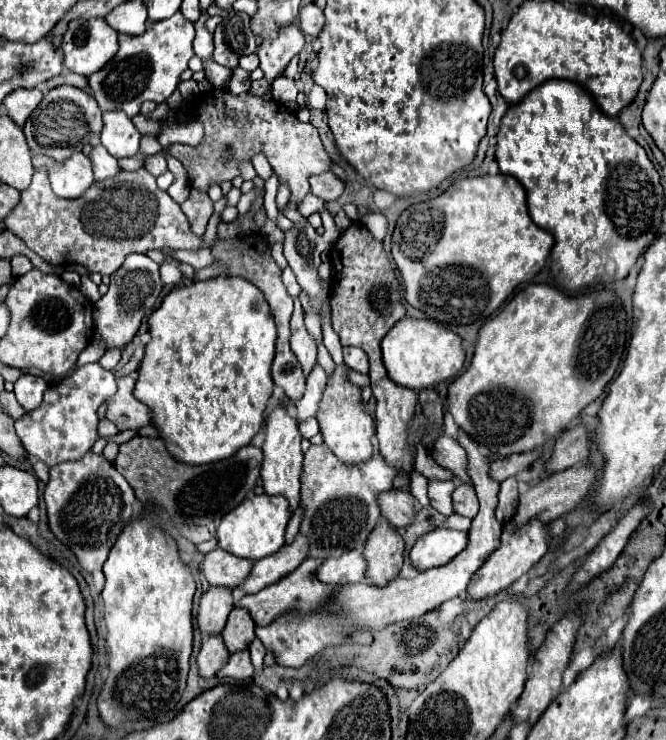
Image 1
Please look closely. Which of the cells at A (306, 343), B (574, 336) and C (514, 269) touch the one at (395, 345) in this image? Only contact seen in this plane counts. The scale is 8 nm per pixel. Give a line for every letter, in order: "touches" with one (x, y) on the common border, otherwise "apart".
A: apart
B: touches (459, 375)
C: touches (436, 320)

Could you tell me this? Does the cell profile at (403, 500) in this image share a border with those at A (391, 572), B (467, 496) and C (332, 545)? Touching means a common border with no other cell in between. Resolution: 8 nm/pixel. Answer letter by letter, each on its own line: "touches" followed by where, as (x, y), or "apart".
A: touches (389, 523)
B: apart
C: touches (377, 503)

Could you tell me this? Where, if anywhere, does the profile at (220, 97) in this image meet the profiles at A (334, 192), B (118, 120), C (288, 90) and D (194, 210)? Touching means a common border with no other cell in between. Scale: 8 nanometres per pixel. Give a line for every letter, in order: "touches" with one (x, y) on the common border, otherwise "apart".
A: touches (314, 174)
B: apart
C: touches (278, 101)
D: touches (198, 189)

